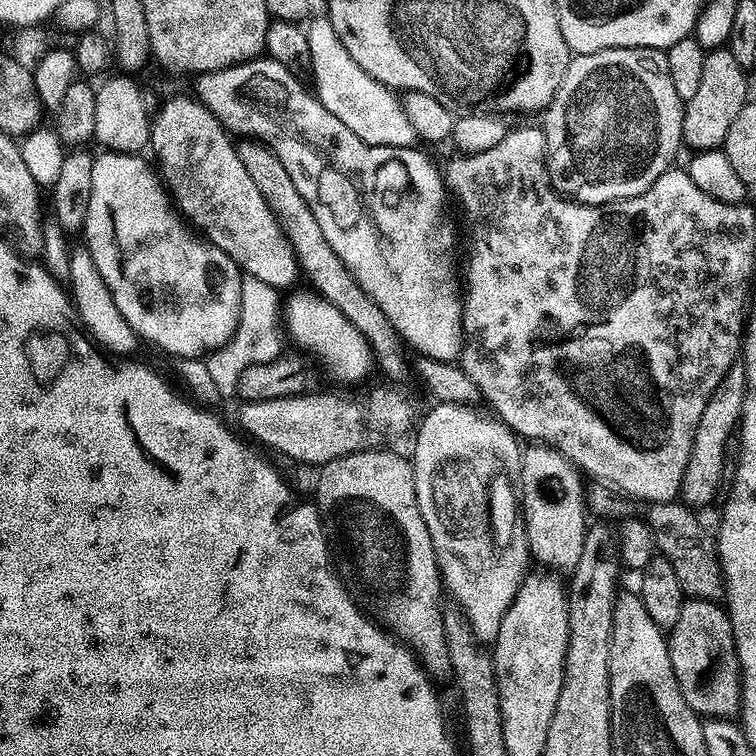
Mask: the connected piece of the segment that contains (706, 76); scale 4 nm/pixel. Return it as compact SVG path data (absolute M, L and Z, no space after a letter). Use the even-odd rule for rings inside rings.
M727 46L713 48L706 55L706 63L702 66L702 79L698 86L698 91L694 93L694 98L686 101L684 106L684 117L682 118L683 143L692 147L692 150L716 150L723 145L726 134L733 124L734 118L738 118L738 113L742 111L742 106L749 103L748 80L746 69L738 64L734 54Z

